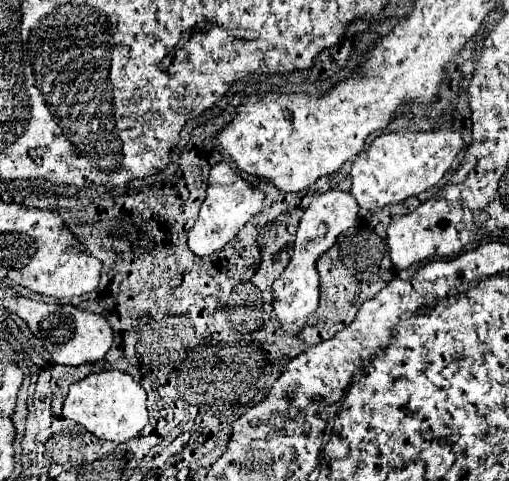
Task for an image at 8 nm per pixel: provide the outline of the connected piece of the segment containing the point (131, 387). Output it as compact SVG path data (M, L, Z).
M107 370L89 374L77 384L71 384L69 394L63 404L63 416L81 424L87 432L95 434L97 438L111 440L111 442L127 442L135 438L141 428L149 422L147 412L147 394L145 390L125 372Z

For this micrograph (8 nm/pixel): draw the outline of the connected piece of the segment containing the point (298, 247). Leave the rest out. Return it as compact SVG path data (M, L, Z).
M329 190L329 192L315 196L313 202L309 204L309 208L305 210L299 230L295 234L295 248L293 248L291 262L289 262L287 270L273 284L273 298L275 298L273 308L275 308L277 320L279 320L283 332L297 334L305 326L307 318L317 310L319 274L315 270L315 260L335 244L335 240L341 232L345 232L347 228L351 228L357 222L357 212L359 212L359 206L355 204L355 198L343 190Z

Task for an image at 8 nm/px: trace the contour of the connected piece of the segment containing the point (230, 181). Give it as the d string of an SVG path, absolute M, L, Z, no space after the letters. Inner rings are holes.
M217 162L209 172L209 188L207 188L207 196L201 206L199 218L195 226L189 230L189 242L187 242L189 248L199 256L219 252L227 242L235 238L235 234L253 216L257 216L263 210L263 202L265 202L265 192L257 184L241 178L241 174L235 172L229 164Z

